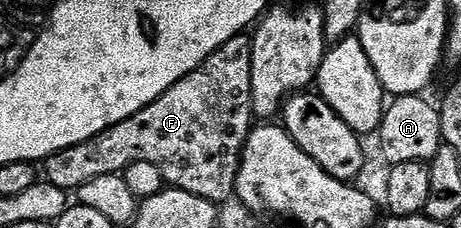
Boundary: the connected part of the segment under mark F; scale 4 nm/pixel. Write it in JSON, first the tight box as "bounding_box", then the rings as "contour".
{"bounding_box":[41,33,253,205],"contour":[[[244,33],[225,41],[225,45],[214,51],[196,71],[177,81],[177,85],[157,97],[157,101],[133,113],[133,117],[105,129],[89,141],[81,141],[81,145],[69,145],[69,149],[61,149],[42,160],[41,171],[42,174],[43,171],[47,174],[44,175],[46,182],[57,185],[57,189],[62,191],[75,193],[81,185],[85,185],[85,181],[93,181],[93,177],[118,175],[137,161],[149,161],[149,165],[155,165],[163,174],[164,184],[170,185],[174,190],[193,193],[197,197],[205,197],[210,203],[223,205],[227,198],[235,195],[243,147],[253,130],[252,73],[251,35]]]}

